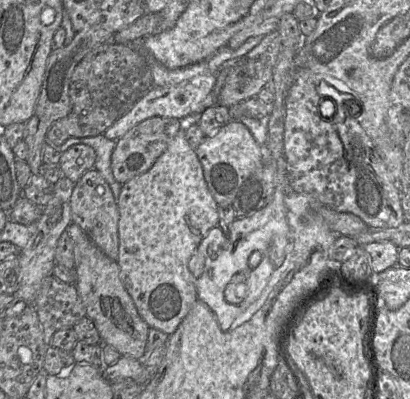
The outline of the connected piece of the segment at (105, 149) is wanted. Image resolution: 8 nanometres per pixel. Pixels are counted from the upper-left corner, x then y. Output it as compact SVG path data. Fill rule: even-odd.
M103 134L87 138L70 138L63 143L59 150L61 153L67 151L70 147L77 144L84 144L92 147L96 154L94 168L102 175L110 186L115 200L118 203L119 194L122 185L114 178L111 168L111 157L117 141L107 139Z

